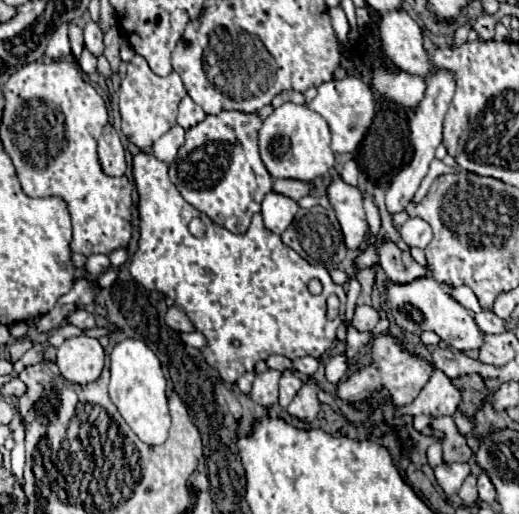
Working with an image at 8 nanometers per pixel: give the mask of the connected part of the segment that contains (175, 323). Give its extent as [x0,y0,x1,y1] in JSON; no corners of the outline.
[164,306,194,332]

